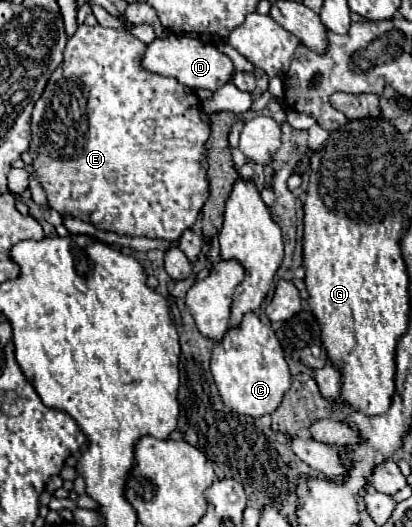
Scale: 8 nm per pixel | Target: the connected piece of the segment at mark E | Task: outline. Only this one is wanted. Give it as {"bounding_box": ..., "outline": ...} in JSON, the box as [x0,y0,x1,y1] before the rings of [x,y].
{"bounding_box":[30,25,210,241],"outline":[[[80,25],[78,31],[74,33],[74,37],[68,39],[62,65],[58,65],[58,69],[52,73],[42,97],[34,105],[30,155],[34,159],[34,163],[32,163],[34,175],[48,197],[50,209],[56,209],[60,215],[88,221],[100,231],[114,231],[118,235],[128,235],[128,237],[150,237],[150,239],[174,241],[174,239],[180,239],[180,235],[196,223],[196,219],[208,199],[206,141],[210,137],[210,125],[200,119],[200,99],[198,99],[196,91],[186,89],[172,77],[158,77],[156,73],[146,73],[138,65],[138,61],[142,59],[144,47],[146,45],[142,41],[138,41],[134,35],[130,35],[128,31],[106,29],[102,25],[96,25],[96,27]]]}

